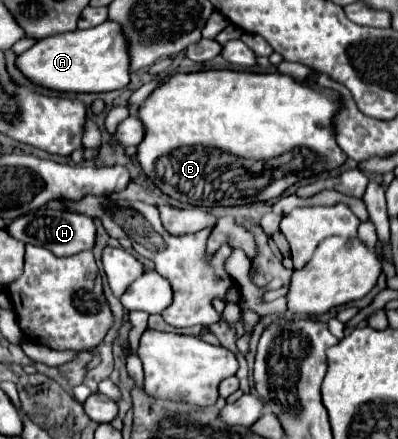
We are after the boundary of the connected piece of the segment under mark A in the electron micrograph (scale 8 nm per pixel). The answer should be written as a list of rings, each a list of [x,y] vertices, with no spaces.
[[[106,21],[94,29],[76,29],[52,39],[38,41],[32,49],[18,55],[18,69],[34,83],[74,93],[102,93],[122,89],[130,83],[128,41],[118,23]]]

